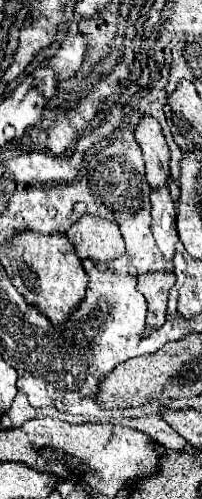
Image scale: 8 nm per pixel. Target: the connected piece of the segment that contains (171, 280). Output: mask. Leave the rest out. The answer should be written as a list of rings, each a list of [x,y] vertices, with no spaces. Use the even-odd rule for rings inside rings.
[[[159,271],[159,273],[145,273],[137,277],[137,289],[147,299],[147,329],[149,333],[157,331],[165,323],[167,315],[167,295],[169,289],[175,285],[175,273],[173,271]]]

